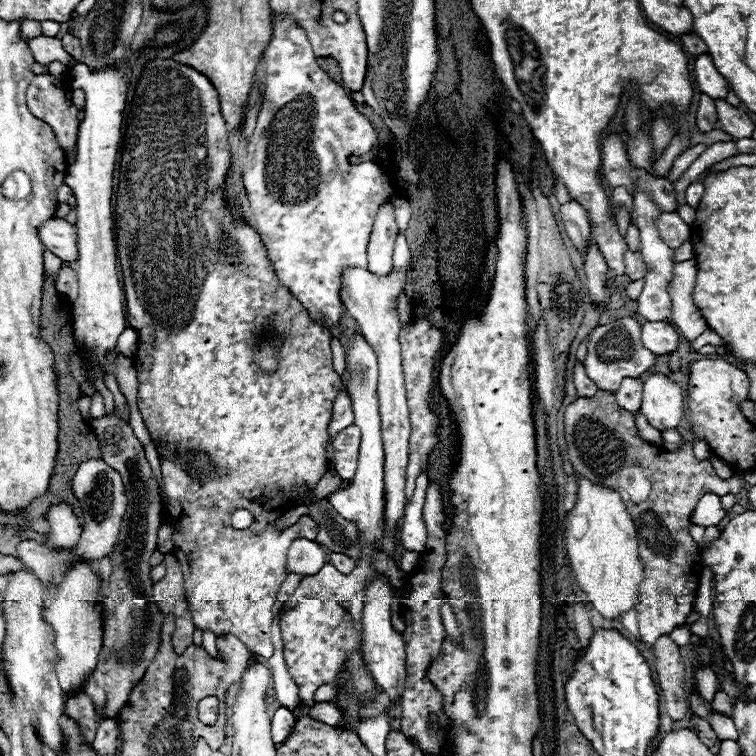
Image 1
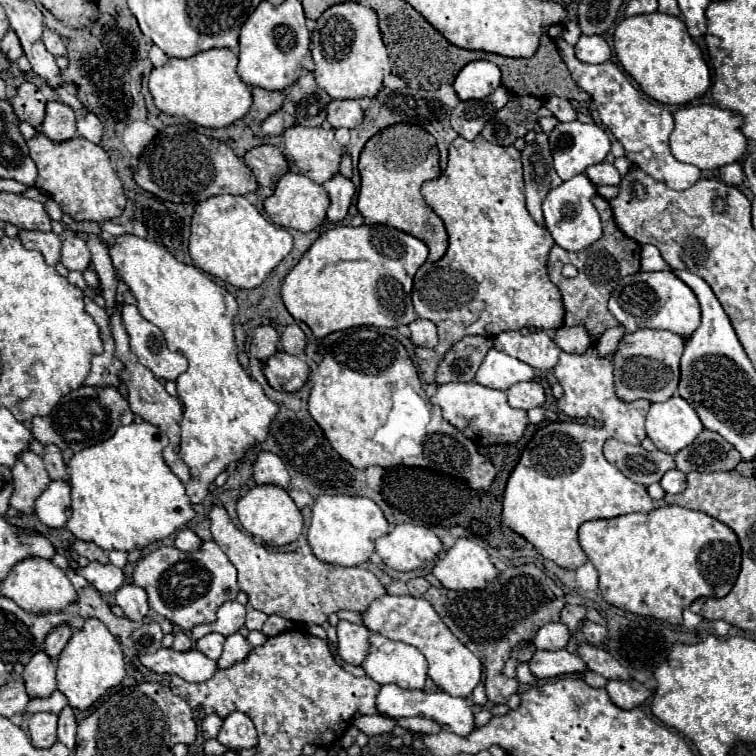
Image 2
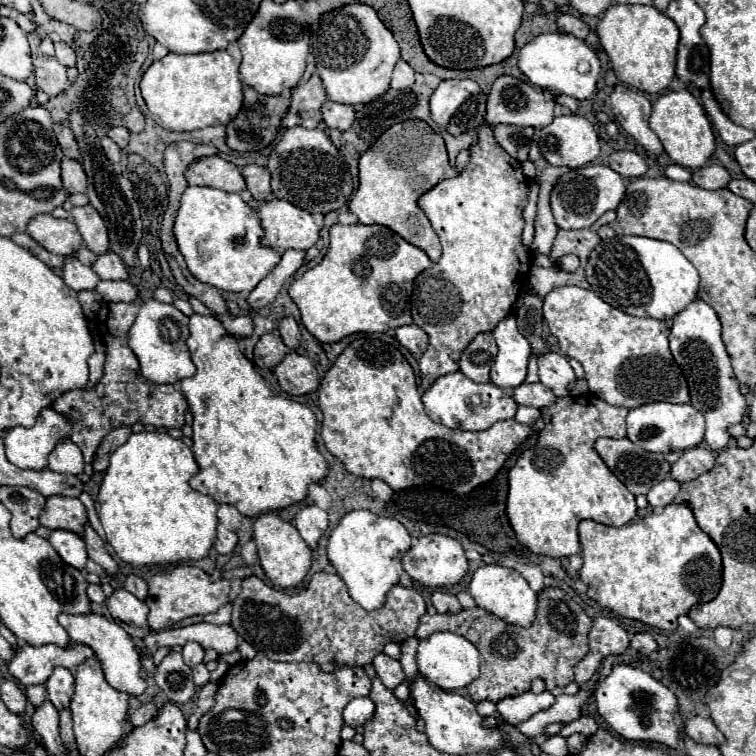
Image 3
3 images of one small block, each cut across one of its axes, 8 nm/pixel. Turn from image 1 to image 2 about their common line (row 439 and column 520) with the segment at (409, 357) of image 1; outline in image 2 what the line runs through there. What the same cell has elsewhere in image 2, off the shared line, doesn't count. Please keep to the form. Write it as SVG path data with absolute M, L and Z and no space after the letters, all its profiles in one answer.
M448 382L438 386L438 392L430 398L434 406L442 408L442 416L456 426L464 436L476 444L512 444L518 442L528 426L528 416L524 410L516 410L508 404L506 394L494 388L486 388L476 382Z

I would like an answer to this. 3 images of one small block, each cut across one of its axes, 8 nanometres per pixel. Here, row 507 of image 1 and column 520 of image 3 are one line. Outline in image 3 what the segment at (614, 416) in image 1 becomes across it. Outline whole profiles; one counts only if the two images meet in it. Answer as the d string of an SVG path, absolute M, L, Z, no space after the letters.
M548 586L538 592L538 612L532 626L510 626L498 616L482 610L460 610L458 614L424 614L416 630L416 638L426 638L438 630L450 630L470 640L480 652L480 676L468 686L474 702L498 702L508 696L520 696L530 690L532 680L542 678L546 688L568 686L574 682L574 664L588 652L588 632L592 620L584 608L574 602L562 588Z

